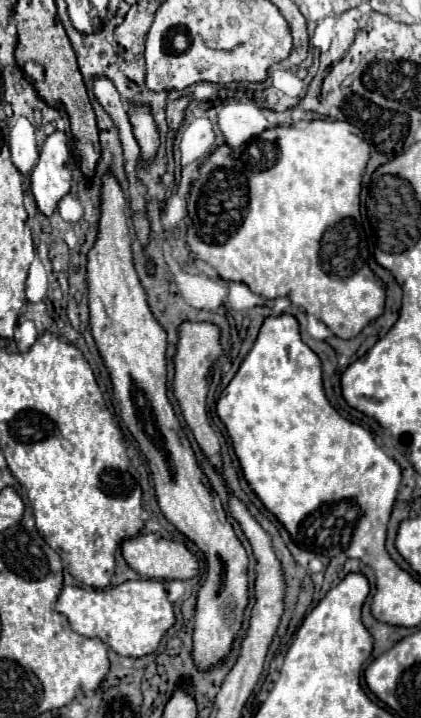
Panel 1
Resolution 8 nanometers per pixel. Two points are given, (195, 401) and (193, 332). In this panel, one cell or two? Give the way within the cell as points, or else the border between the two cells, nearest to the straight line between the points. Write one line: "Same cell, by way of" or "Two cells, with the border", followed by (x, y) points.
Same cell, by way of (189, 367)

